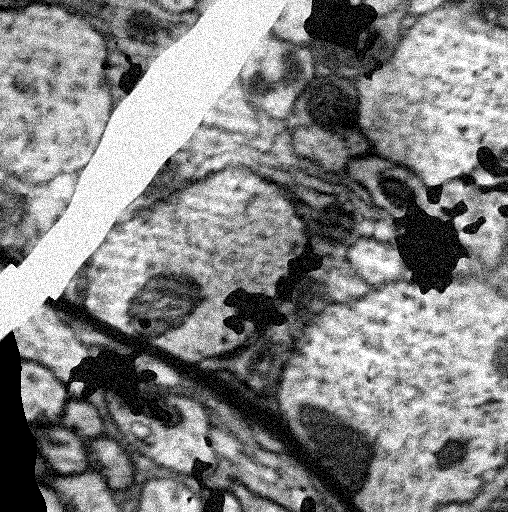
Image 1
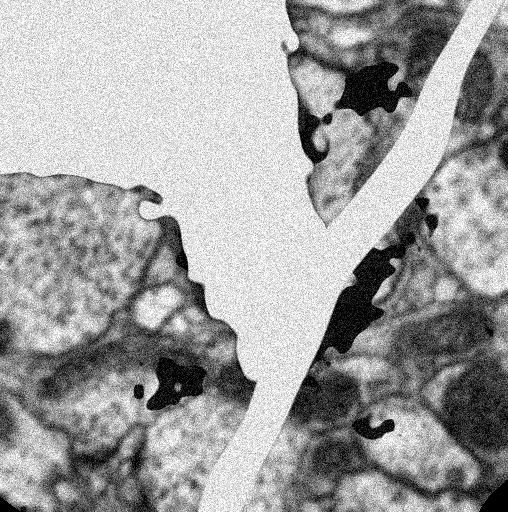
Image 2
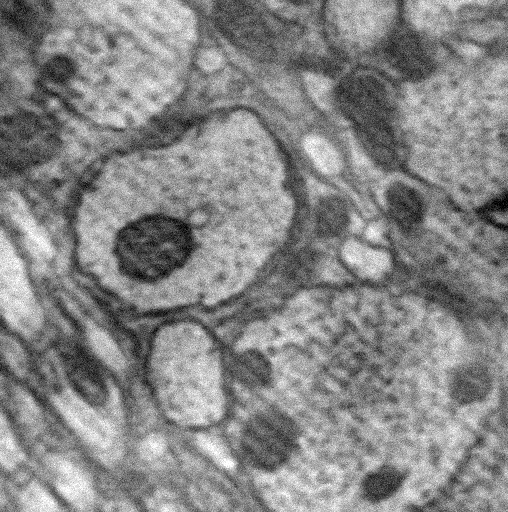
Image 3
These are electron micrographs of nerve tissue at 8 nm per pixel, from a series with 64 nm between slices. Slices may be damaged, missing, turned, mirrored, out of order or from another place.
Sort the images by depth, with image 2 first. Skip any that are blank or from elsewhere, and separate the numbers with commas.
2, 3, 1

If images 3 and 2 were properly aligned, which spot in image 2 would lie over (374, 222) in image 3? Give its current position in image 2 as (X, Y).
(188, 331)

